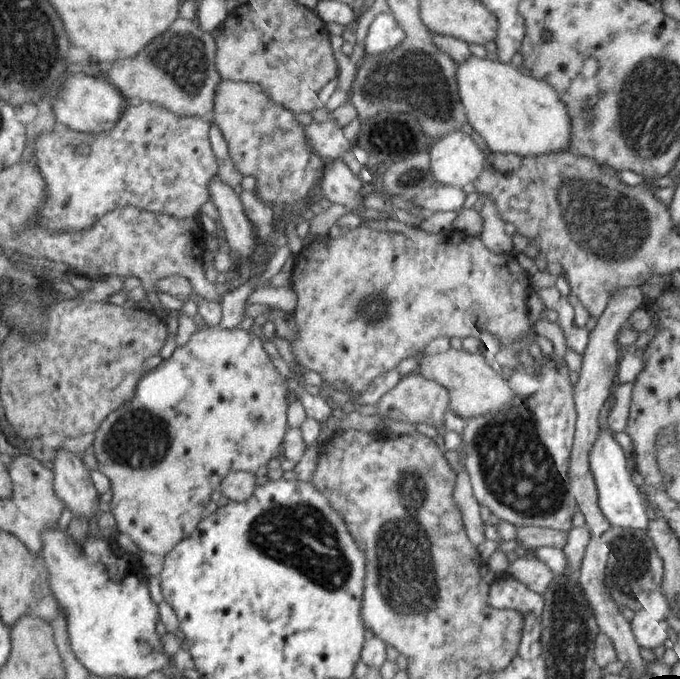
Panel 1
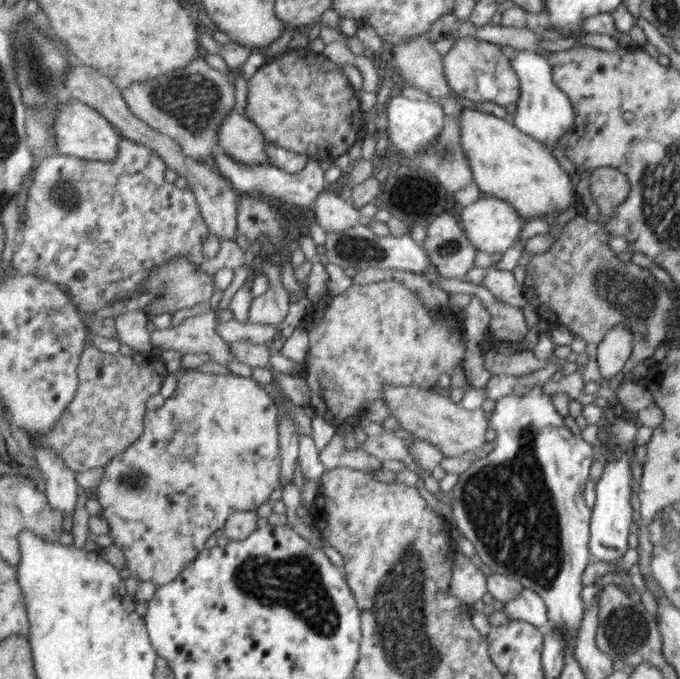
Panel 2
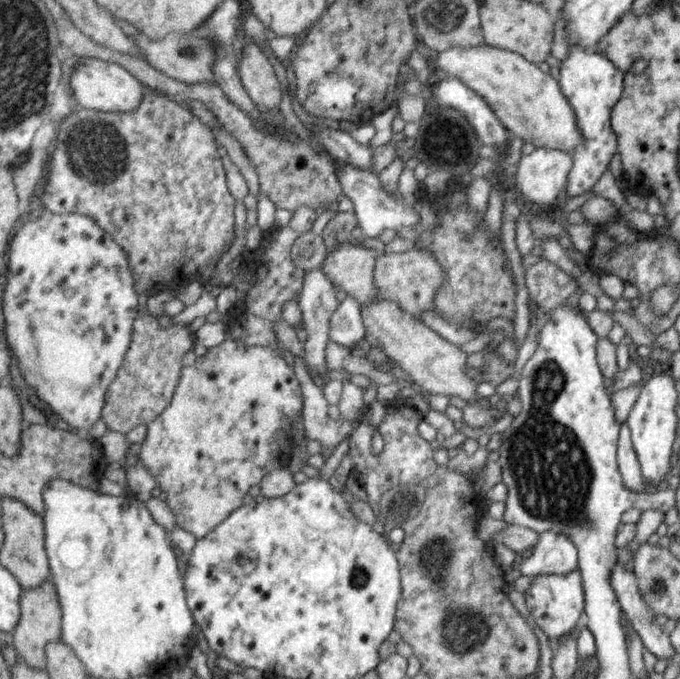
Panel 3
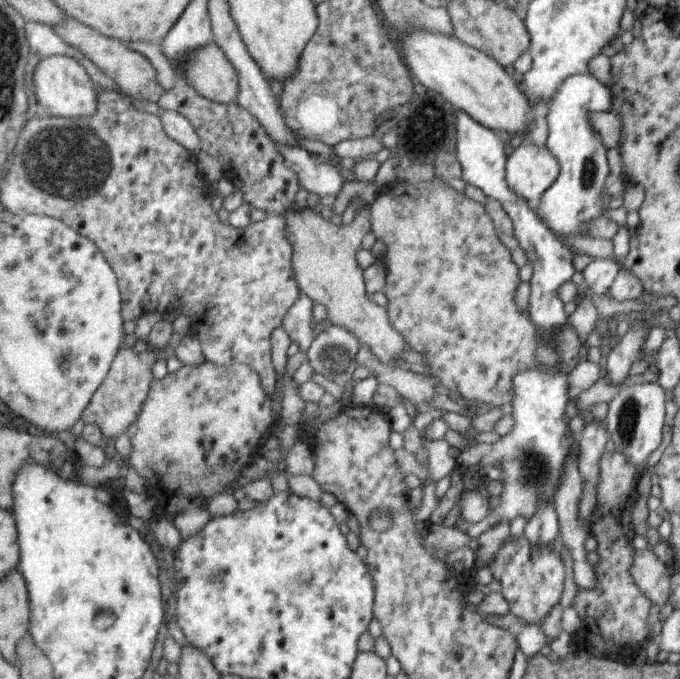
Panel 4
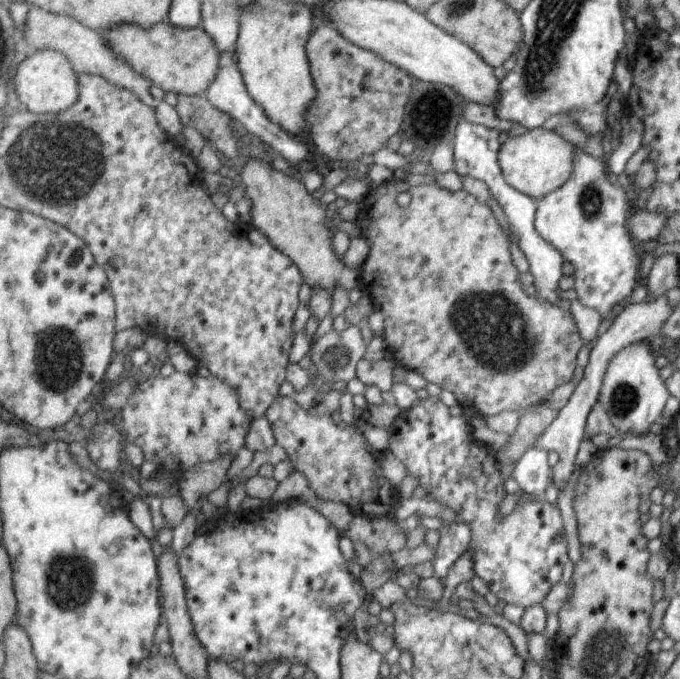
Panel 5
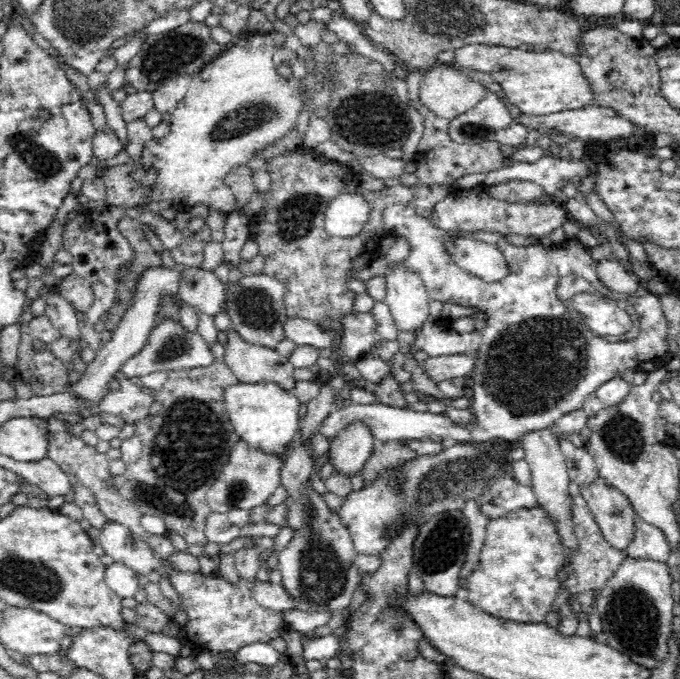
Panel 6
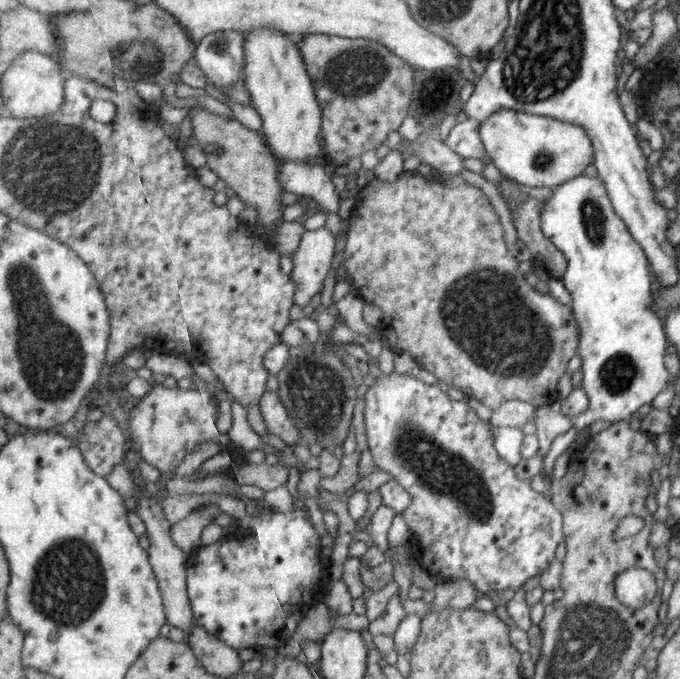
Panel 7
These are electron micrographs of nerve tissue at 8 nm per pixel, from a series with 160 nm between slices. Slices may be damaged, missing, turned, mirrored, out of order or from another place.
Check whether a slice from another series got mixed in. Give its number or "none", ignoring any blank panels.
6

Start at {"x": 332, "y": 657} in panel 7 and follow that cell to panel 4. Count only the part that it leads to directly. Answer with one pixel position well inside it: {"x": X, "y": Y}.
{"x": 370, "y": 670}

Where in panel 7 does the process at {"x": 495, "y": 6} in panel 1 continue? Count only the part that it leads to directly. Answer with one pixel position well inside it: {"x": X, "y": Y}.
{"x": 621, "y": 343}

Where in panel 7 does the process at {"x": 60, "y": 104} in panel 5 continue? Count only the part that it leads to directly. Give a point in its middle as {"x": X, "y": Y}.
{"x": 35, "y": 87}

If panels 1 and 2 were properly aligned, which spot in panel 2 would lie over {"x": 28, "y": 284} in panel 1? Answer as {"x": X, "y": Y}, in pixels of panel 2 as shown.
{"x": 39, "y": 317}

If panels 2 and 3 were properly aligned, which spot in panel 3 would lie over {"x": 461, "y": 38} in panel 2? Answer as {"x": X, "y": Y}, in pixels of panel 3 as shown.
{"x": 501, "y": 0}

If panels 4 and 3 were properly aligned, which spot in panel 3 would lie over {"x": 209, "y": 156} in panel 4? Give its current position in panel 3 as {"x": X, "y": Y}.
{"x": 228, "y": 146}

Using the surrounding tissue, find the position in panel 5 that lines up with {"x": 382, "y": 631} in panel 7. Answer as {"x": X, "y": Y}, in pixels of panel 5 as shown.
{"x": 386, "y": 640}

